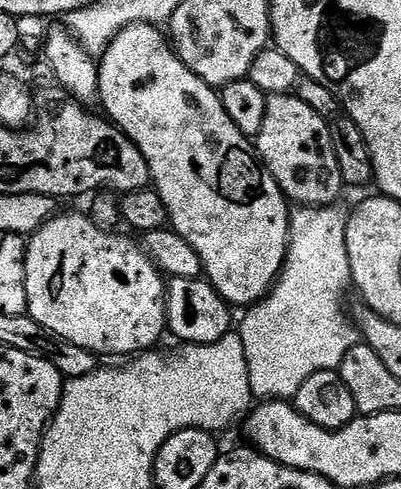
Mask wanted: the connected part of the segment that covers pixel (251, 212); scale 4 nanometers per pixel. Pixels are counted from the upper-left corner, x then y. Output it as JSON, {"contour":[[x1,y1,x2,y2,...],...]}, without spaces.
{"contour":[[131,23,123,28,121,33,117,33,117,37,113,37,113,41,98,60,98,102,103,103,104,109,102,108,102,110,105,112,106,118,110,119,115,126,120,127,133,141,133,145,137,145,137,149,141,149,145,161,149,161,151,182,154,190,158,191,161,201,164,202,170,226,181,237,185,237,185,241,189,241,189,245,193,245,193,249,201,257,203,275,207,282,213,284,224,301,236,308,246,309,271,294,271,288,275,286,279,274,283,271,287,262,287,246,291,240,292,208,289,206,287,196,277,185,275,178,263,166,252,140,243,135,241,129,237,129,237,125,233,125,233,121,229,121,229,113,225,113,220,92,209,86,205,81,201,81,201,77,197,77,197,73,190,71,175,54,175,48,169,42,168,36,164,32,162,35,159,31,162,30,153,23]]}

